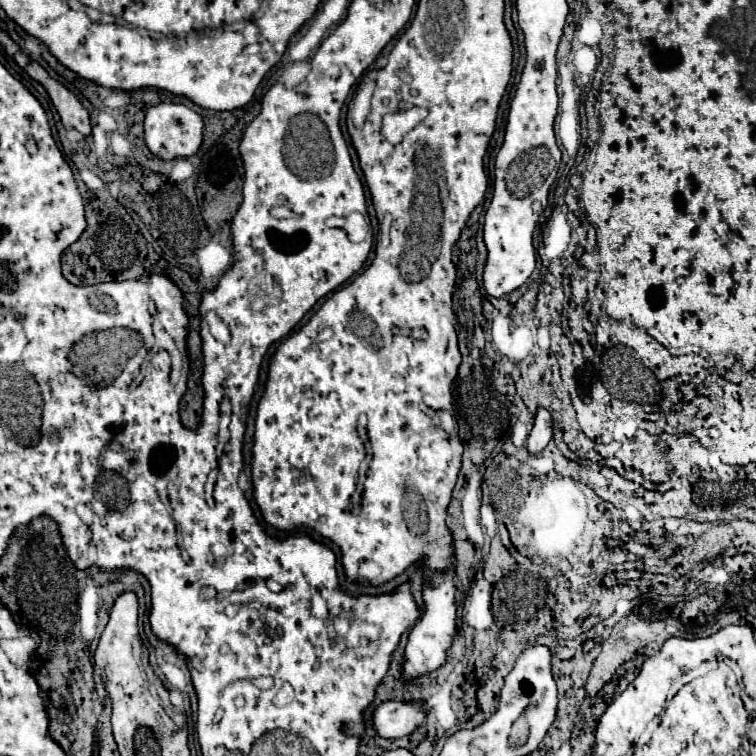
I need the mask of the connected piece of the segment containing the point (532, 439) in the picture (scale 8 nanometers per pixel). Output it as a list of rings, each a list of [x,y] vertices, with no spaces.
[[[538,409],[534,429],[532,429],[530,437],[528,437],[526,447],[528,447],[528,451],[532,455],[538,455],[550,443],[550,439],[552,439],[552,417],[550,417],[550,413],[546,409]]]

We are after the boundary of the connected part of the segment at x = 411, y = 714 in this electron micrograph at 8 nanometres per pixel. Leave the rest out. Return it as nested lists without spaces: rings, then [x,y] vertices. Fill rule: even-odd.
[[[386,701],[374,707],[372,711],[372,727],[384,739],[398,739],[410,735],[416,727],[422,725],[426,717],[424,703],[396,703]]]

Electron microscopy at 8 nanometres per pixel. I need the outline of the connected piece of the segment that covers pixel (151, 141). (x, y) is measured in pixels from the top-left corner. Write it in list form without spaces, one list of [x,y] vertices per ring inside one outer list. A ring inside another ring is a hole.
[[[158,103],[146,111],[144,117],[144,143],[160,159],[190,157],[200,149],[202,143],[202,117],[182,103]]]

